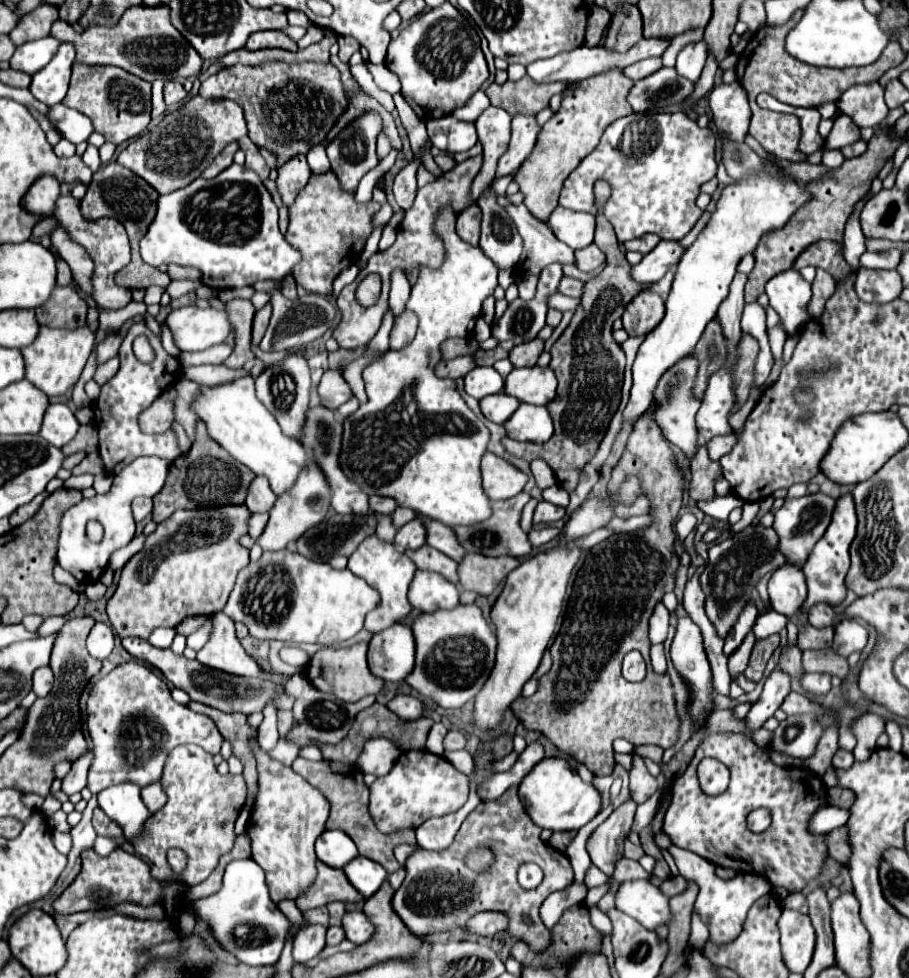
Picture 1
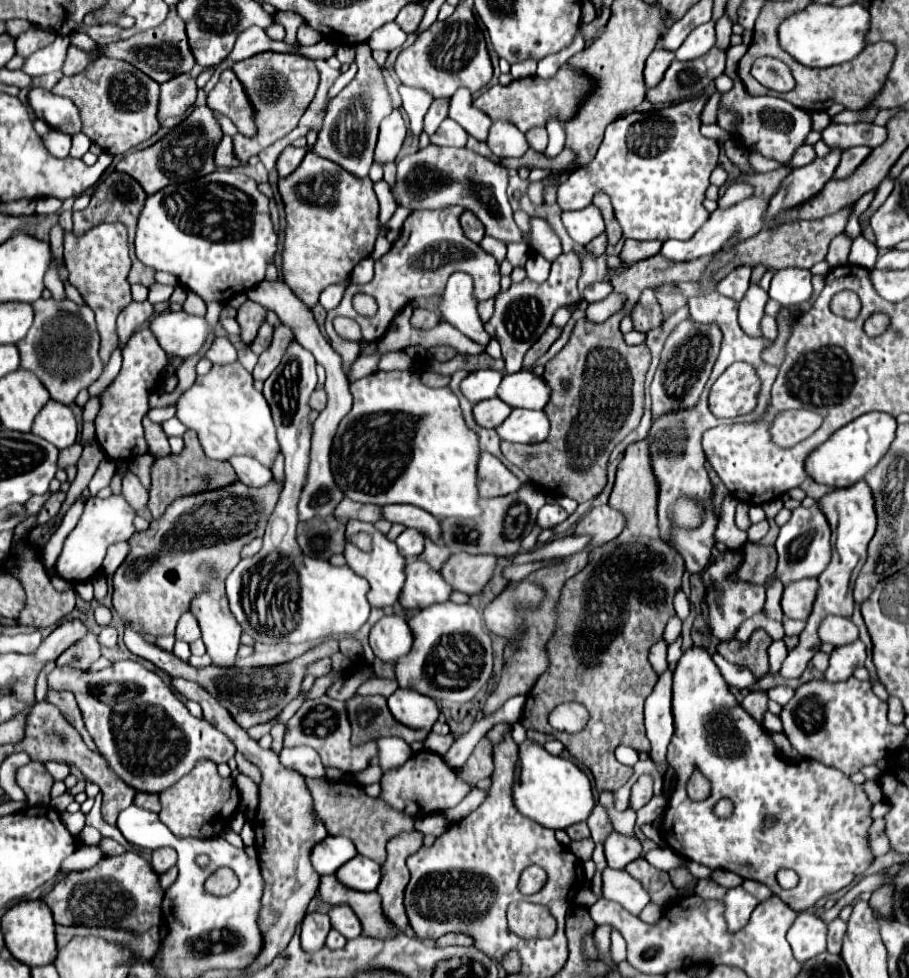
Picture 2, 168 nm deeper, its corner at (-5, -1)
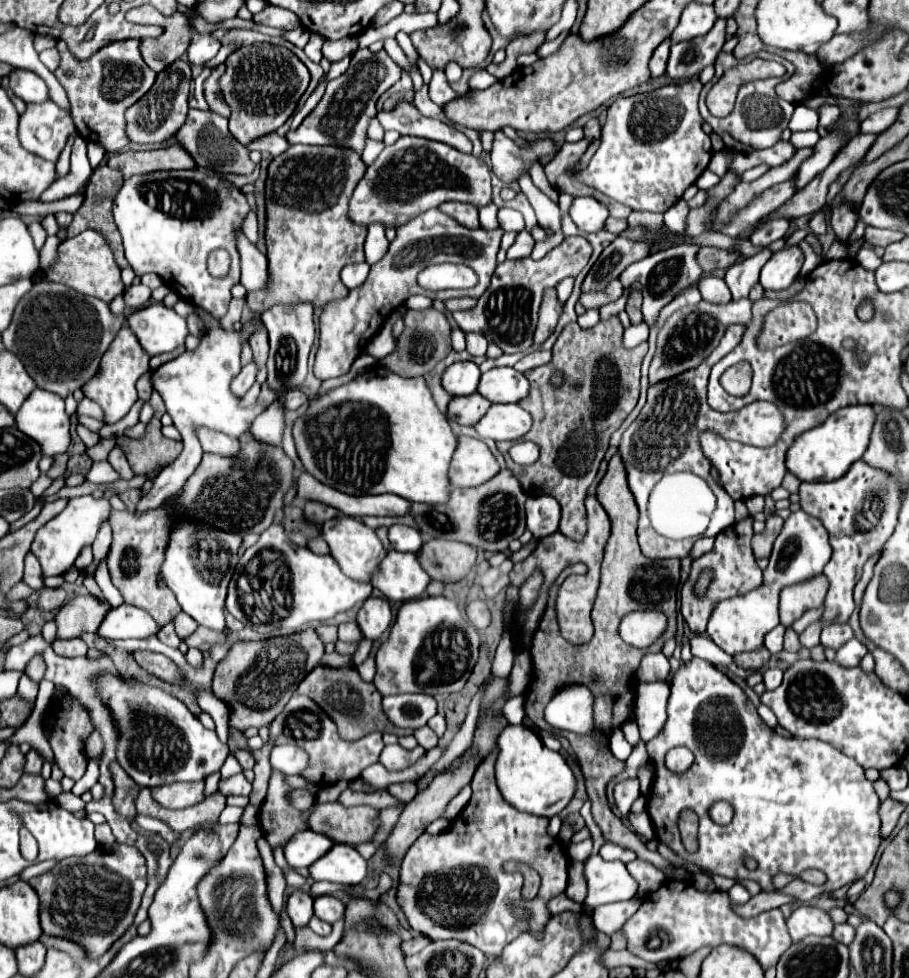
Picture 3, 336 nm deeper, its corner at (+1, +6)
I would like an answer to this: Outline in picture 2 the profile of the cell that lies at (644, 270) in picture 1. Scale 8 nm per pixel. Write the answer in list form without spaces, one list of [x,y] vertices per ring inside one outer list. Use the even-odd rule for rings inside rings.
[[[747,198],[747,200],[741,200],[737,202],[735,206],[731,206],[729,210],[715,210],[709,214],[709,220],[703,224],[703,228],[697,230],[697,234],[693,238],[689,238],[687,242],[683,240],[667,240],[663,242],[663,248],[661,248],[661,254],[667,258],[667,260],[673,260],[673,262],[687,262],[687,260],[693,260],[693,258],[701,258],[701,256],[709,256],[713,252],[717,252],[719,248],[727,246],[727,240],[733,238],[733,234],[737,232],[741,242],[751,238],[753,234],[757,234],[761,228],[763,228],[763,222],[761,222],[761,216],[765,214],[767,210],[767,202],[761,200],[761,198]]]

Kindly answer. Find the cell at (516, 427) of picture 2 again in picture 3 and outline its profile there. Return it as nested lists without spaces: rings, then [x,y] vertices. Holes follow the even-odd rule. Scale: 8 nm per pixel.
[[[491,405],[489,411],[473,425],[479,439],[517,441],[531,429],[531,415],[519,405]]]

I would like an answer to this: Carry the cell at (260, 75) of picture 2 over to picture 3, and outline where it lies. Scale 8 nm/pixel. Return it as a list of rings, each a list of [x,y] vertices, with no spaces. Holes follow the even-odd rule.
[[[271,43],[245,45],[231,53],[225,65],[227,71],[219,79],[219,89],[225,103],[231,107],[229,131],[243,145],[277,131],[291,117],[297,101],[309,85],[309,69],[299,57],[285,47]]]

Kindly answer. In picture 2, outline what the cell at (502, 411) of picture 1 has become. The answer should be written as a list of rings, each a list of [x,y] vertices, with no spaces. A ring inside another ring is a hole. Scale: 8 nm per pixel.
[[[501,398],[483,400],[473,406],[473,416],[475,416],[477,424],[481,424],[483,428],[497,428],[511,412],[513,412],[513,408],[503,404]]]

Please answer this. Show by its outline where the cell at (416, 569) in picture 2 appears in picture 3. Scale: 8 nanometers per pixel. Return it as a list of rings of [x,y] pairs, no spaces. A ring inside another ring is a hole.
[[[389,551],[381,563],[381,573],[373,575],[373,587],[389,601],[409,601],[425,593],[429,575],[417,563],[417,553]]]

